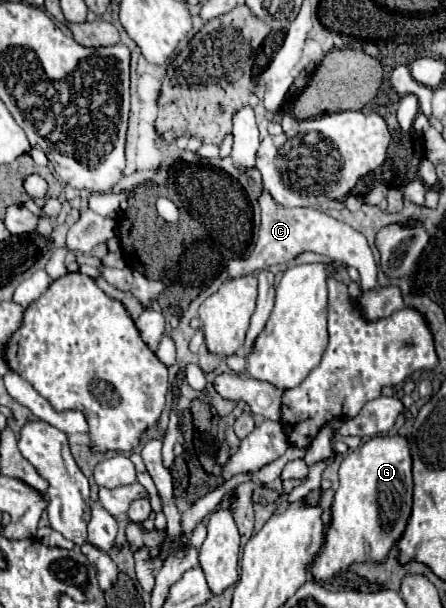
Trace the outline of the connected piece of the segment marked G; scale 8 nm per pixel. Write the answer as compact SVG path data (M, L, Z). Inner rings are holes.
M400 435L394 437L372 437L362 445L362 449L354 449L344 457L340 465L340 483L334 493L332 503L332 519L328 521L322 549L308 563L306 573L312 581L326 581L332 577L340 577L354 563L384 563L390 551L400 541L412 511L412 457L408 449L408 441Z

